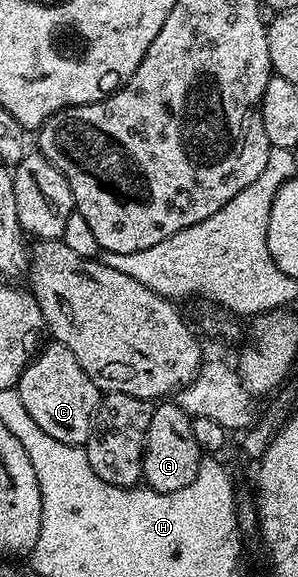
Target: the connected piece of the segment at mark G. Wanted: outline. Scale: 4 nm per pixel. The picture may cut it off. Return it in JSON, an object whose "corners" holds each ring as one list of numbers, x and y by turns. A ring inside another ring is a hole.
{"corners":[[168,399,157,404,150,415,150,427,146,431,143,484,159,493,178,491,197,475,201,460,198,439,194,439,192,418,176,405,175,400]]}

